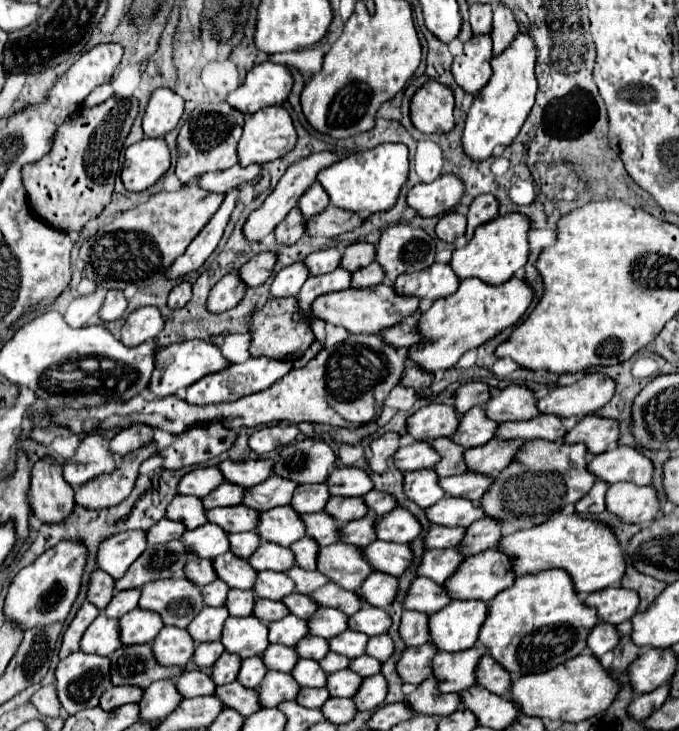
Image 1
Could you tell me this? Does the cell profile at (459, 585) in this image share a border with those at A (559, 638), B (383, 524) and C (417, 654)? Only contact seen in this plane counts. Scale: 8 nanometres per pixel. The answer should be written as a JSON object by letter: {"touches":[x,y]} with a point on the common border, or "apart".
{"A":{"touches":[501,590]},"B":"apart","C":"apart"}

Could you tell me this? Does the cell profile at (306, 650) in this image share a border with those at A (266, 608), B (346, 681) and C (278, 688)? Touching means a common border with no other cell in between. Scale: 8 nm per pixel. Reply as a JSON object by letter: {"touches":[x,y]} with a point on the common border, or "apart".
{"A":"apart","B":"apart","C":"apart"}

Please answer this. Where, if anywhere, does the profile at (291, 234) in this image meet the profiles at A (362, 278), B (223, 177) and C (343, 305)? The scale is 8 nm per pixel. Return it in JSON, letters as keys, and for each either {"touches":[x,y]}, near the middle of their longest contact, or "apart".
{"A":"apart","B":"apart","C":"apart"}

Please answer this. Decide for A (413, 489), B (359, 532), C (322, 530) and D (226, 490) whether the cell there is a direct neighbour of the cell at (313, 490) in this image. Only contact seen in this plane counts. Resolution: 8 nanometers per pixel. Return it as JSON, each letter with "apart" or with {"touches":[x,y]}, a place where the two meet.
{"A":"apart","B":"apart","C":{"touches":[311,512]},"D":"apart"}

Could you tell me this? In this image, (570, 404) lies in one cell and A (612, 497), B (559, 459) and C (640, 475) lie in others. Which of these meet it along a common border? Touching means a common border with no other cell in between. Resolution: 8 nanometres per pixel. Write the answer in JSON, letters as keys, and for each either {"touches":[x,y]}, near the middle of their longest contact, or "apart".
{"A":"apart","B":"apart","C":"apart"}

